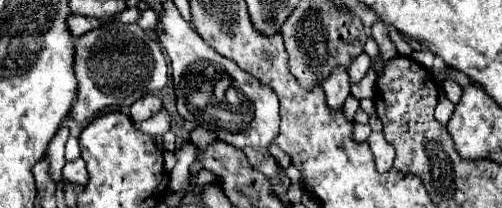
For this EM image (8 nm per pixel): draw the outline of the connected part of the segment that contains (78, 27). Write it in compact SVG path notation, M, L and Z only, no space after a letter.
M72 16L68 18L68 26L72 30L72 36L82 36L84 32L88 30L94 30L94 28L100 28L102 22L96 20L96 18L90 18L90 16Z

